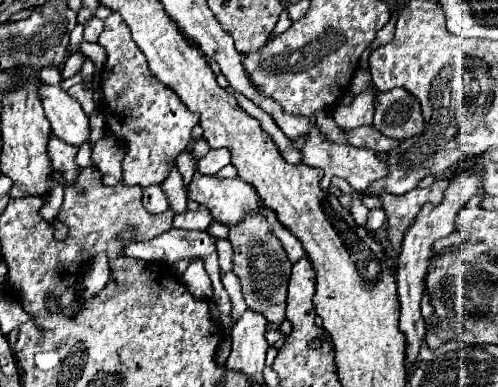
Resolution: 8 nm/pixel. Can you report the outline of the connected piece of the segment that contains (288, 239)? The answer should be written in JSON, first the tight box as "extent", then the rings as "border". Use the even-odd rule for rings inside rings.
{"extent":[188,168,306,262],"border":[[[194,168],[194,176],[192,176],[192,182],[188,184],[188,198],[190,200],[194,200],[194,202],[198,202],[198,204],[202,204],[202,206],[206,206],[208,210],[210,210],[210,214],[212,214],[212,218],[214,218],[214,222],[220,222],[220,224],[228,224],[228,226],[234,226],[234,224],[238,224],[238,222],[242,222],[242,218],[244,216],[248,216],[248,214],[262,214],[264,218],[266,218],[266,222],[270,224],[270,230],[274,230],[274,236],[278,236],[278,240],[280,240],[280,244],[282,244],[282,248],[286,250],[286,254],[288,254],[288,258],[292,260],[292,262],[296,262],[298,258],[302,258],[302,256],[306,256],[306,252],[304,252],[304,248],[302,248],[302,244],[278,222],[278,218],[276,218],[276,212],[272,210],[272,208],[268,208],[268,206],[264,206],[262,202],[260,202],[260,196],[258,196],[258,192],[250,186],[250,184],[246,184],[246,182],[242,182],[240,178],[234,178],[234,180],[228,180],[228,178],[218,178],[218,176],[202,176],[196,168]]]}

